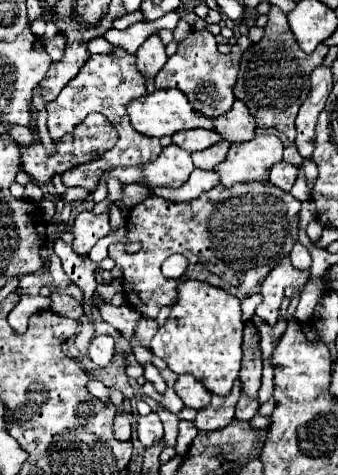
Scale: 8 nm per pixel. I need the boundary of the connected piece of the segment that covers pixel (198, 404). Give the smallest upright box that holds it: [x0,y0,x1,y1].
[174,374,212,410]

